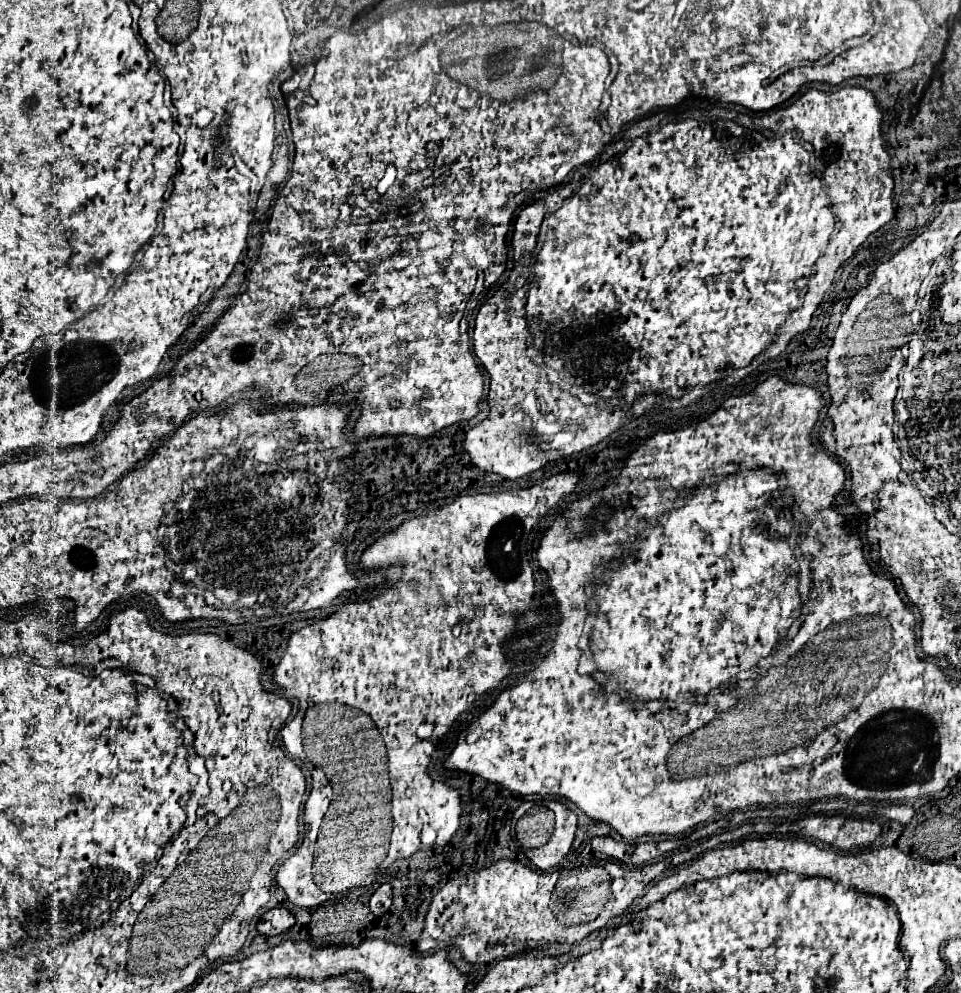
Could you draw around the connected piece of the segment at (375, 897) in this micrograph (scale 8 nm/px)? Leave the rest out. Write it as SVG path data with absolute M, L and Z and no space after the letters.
M385 883L381 885L373 895L371 895L371 901L369 901L369 907L375 915L383 915L389 911L391 907L391 901L393 901L393 893L391 893L391 885Z

